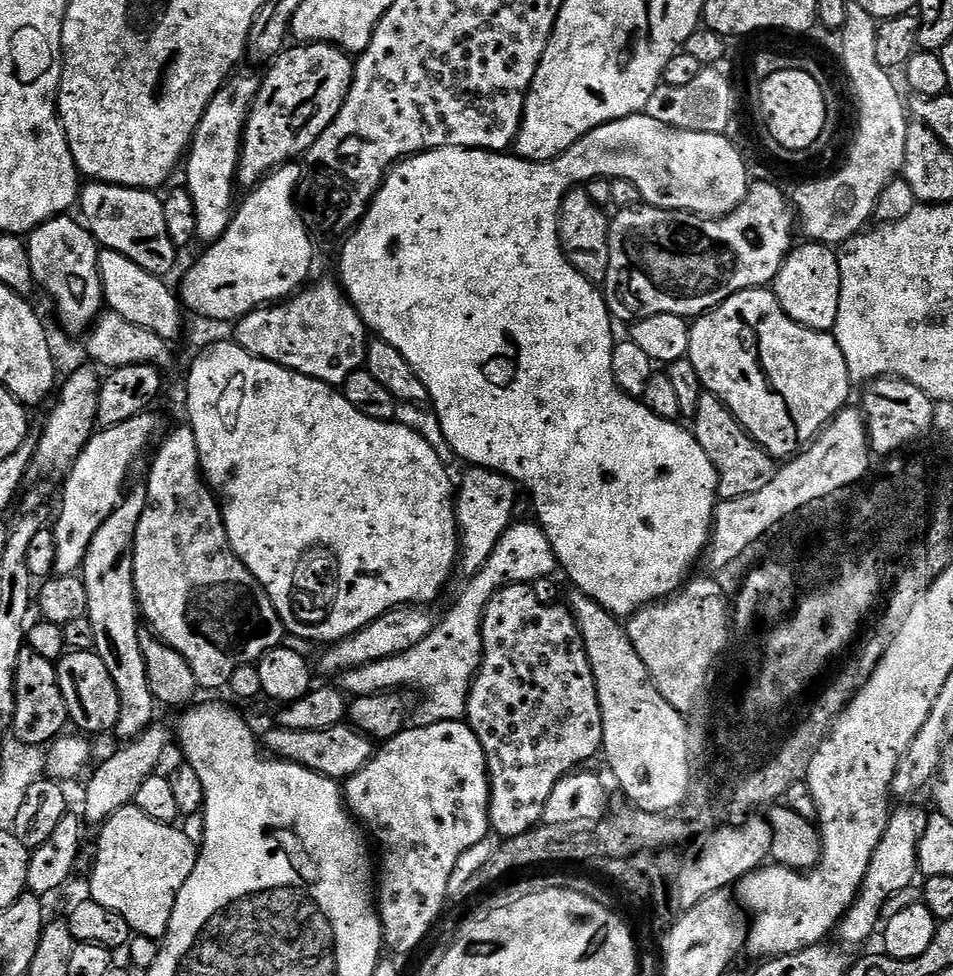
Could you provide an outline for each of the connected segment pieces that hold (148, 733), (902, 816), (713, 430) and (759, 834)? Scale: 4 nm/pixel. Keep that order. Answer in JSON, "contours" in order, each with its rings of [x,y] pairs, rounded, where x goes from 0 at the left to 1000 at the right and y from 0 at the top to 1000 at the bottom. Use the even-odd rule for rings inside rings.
{"contours":[[[[168,740],[161,741],[158,746],[153,747],[142,758],[127,761],[125,763],[127,766],[119,775],[111,776],[105,784],[102,782],[95,788],[91,796],[92,804],[88,807],[88,832],[86,831],[87,839],[93,845],[109,844],[124,830],[135,827],[142,821],[149,801],[165,794],[167,787],[164,786],[167,785],[168,778],[176,766],[176,752],[178,756],[177,747],[175,750]]],[[[944,828],[932,837],[932,845],[925,855],[925,863],[917,871],[913,879],[913,887],[909,891],[907,906],[895,922],[886,940],[881,942],[879,956],[890,967],[907,967],[915,958],[920,958],[925,947],[928,921],[953,910],[960,904],[965,893],[963,887],[963,863],[965,862],[966,845],[961,844],[961,836],[953,828]],[[923,938],[924,943],[923,943]],[[920,950],[920,951],[919,951]]],[[[741,400],[732,408],[728,433],[730,433],[728,435],[730,452],[737,457],[737,461],[741,461],[741,467],[751,478],[756,491],[753,505],[756,512],[791,506],[814,489],[815,472],[806,460],[801,455],[796,455],[792,448],[776,434],[772,425],[750,403]]],[[[786,835],[779,848],[768,848],[760,844],[748,849],[738,867],[735,878],[730,881],[730,889],[726,889],[718,898],[718,903],[709,910],[709,918],[715,927],[725,928],[744,914],[759,913],[771,907],[783,894],[799,888],[809,878],[811,869],[811,851],[805,837]],[[735,893],[739,893],[739,902],[735,902]],[[765,907],[765,908],[764,908]]]]}

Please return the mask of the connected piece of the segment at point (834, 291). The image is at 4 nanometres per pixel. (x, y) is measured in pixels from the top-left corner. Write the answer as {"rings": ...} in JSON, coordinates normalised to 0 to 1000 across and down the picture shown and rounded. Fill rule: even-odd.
{"rings":[[[844,248],[844,251],[832,253],[816,277],[812,288],[812,298],[823,321],[833,330],[844,332],[857,338],[876,337],[881,308],[881,264],[870,251],[861,248]]]}

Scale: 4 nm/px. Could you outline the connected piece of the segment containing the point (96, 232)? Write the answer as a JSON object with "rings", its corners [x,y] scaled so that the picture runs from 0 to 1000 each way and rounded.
{"rings":[[[92,186],[82,202],[82,213],[88,216],[92,237],[110,255],[126,257],[157,281],[171,285],[184,273],[187,252],[176,235],[172,206],[163,196]]]}

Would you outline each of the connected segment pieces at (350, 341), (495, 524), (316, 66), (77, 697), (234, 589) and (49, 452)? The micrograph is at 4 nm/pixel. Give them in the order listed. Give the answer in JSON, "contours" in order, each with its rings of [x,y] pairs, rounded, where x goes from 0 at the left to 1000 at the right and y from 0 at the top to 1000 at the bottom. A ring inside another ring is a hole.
{"contours":[[[[352,286],[348,287],[336,287],[333,291],[324,290],[322,293],[316,294],[310,301],[301,304],[297,309],[278,311],[276,316],[268,316],[265,320],[260,320],[258,323],[253,324],[246,332],[246,336],[248,336],[247,351],[254,353],[262,363],[276,366],[277,369],[289,369],[292,373],[307,377],[310,381],[328,385],[329,388],[349,395],[359,395],[363,391],[363,387],[367,387],[369,381],[377,380],[383,374],[388,351],[388,337],[379,326],[378,319],[369,311],[369,306],[365,303],[365,300],[361,298],[360,294]]],[[[495,477],[487,489],[482,489],[478,506],[478,534],[483,540],[482,581],[494,592],[510,576],[523,551],[539,535],[542,497],[534,488],[517,484],[515,480]]],[[[315,43],[310,47],[312,49],[299,48],[298,52],[284,63],[285,71],[279,76],[276,75],[271,100],[267,100],[256,130],[256,147],[252,149],[250,189],[253,194],[268,193],[282,176],[318,161],[342,133],[342,129],[346,129],[346,125],[355,121],[355,113],[359,113],[363,105],[363,96],[369,87],[370,58],[352,45]]],[[[71,666],[63,673],[59,680],[59,690],[61,699],[65,703],[65,711],[69,715],[69,727],[71,737],[77,743],[81,742],[83,749],[88,752],[98,752],[97,750],[114,750],[121,747],[124,740],[124,730],[126,727],[126,715],[124,713],[124,703],[120,701],[120,695],[115,686],[111,684],[111,678],[100,666]]],[[[200,436],[173,446],[163,460],[159,485],[153,489],[153,523],[145,535],[141,568],[142,600],[150,632],[165,643],[167,655],[187,666],[205,689],[209,704],[231,705],[240,700],[252,680],[272,677],[284,664],[295,663],[300,637],[262,584],[246,568],[237,547],[233,517],[218,499],[210,478],[208,453]]],[[[80,377],[62,397],[63,411],[55,420],[46,434],[46,444],[41,444],[38,453],[38,467],[34,471],[33,483],[42,488],[55,488],[58,484],[70,485],[90,457],[98,443],[103,439],[103,408],[106,386],[101,386],[97,377]]]]}

